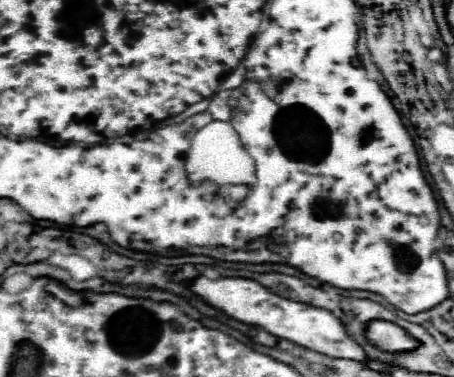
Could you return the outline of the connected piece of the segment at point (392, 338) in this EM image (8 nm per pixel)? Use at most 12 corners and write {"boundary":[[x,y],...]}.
{"boundary":[[392,322],[368,324],[366,338],[378,348],[404,352],[418,346]]}

